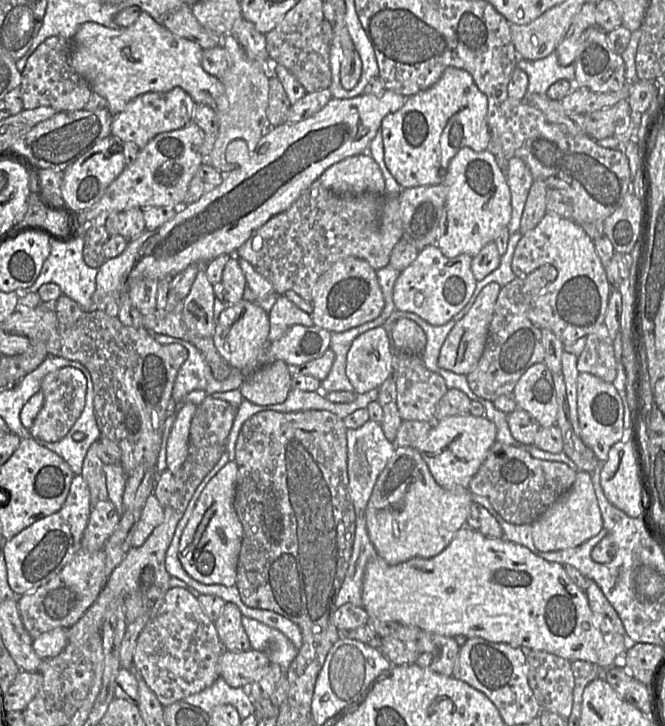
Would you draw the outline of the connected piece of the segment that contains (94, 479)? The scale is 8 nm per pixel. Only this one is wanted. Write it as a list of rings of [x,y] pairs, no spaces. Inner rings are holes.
[[[98,441],[88,449],[80,475],[88,485],[92,507],[99,502],[108,500],[104,464],[98,457]]]

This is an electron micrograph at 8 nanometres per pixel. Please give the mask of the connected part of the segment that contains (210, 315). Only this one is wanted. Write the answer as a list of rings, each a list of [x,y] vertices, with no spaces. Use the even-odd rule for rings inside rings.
[[[201,268],[188,295],[181,301],[182,320],[186,327],[202,337],[212,338],[216,328],[213,285]]]

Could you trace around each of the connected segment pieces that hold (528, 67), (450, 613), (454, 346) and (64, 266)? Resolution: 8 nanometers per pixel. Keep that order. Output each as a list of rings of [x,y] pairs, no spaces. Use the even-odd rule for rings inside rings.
[[[556,51],[535,61],[518,59],[516,67],[528,77],[527,94],[543,94],[558,80],[574,81],[575,66],[561,66]]]
[[[463,526],[450,543],[432,558],[412,558],[391,565],[379,555],[368,562],[362,585],[362,606],[369,616],[412,625],[422,632],[447,637],[463,635],[494,643],[506,643],[524,650],[545,651],[569,661],[584,660],[608,669],[619,663],[632,642],[622,634],[603,634],[589,607],[587,595],[566,574],[564,566],[548,562],[526,547],[489,538]]]
[[[495,282],[484,287],[468,313],[454,325],[439,352],[438,366],[440,368],[466,376],[476,367],[484,350],[488,328],[500,290],[501,286]]]
[[[84,230],[69,238],[56,238],[50,240],[51,248],[48,258],[45,260],[39,276],[34,284],[28,289],[28,293],[37,292],[38,289],[48,283],[57,284],[63,295],[71,298],[85,311],[95,309],[93,294],[96,289],[97,268],[89,267],[83,259]]]

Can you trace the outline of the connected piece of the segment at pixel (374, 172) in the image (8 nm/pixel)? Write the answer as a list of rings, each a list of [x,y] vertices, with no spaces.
[[[367,150],[333,164],[319,180],[325,188],[340,196],[386,194],[382,171]]]

